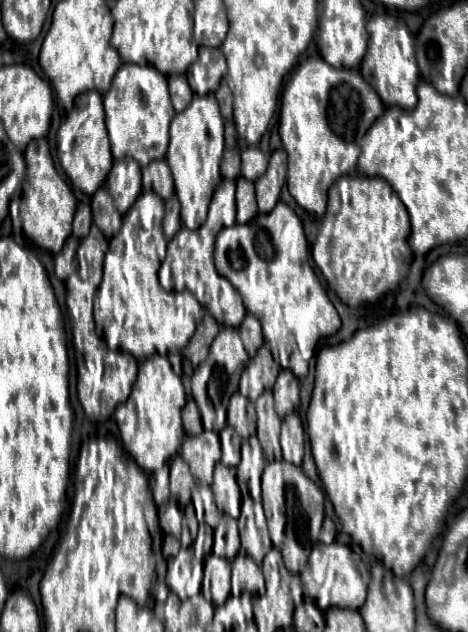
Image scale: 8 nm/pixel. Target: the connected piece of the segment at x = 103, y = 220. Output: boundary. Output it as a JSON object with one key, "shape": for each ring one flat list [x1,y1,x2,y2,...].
{"shape":[[100,188,92,196,92,218,94,218,94,224,102,230,106,238,112,238,120,232,122,214,116,210,112,196,104,188]]}

